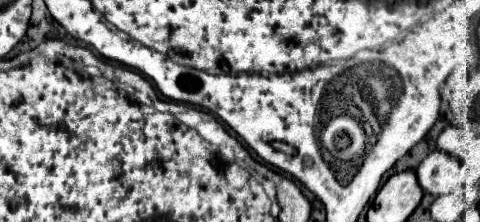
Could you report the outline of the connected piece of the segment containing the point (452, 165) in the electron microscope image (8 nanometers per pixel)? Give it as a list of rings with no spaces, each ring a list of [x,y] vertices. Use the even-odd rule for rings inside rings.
[[[432,151],[416,169],[418,183],[434,197],[450,193],[460,181],[460,161],[444,151]]]

